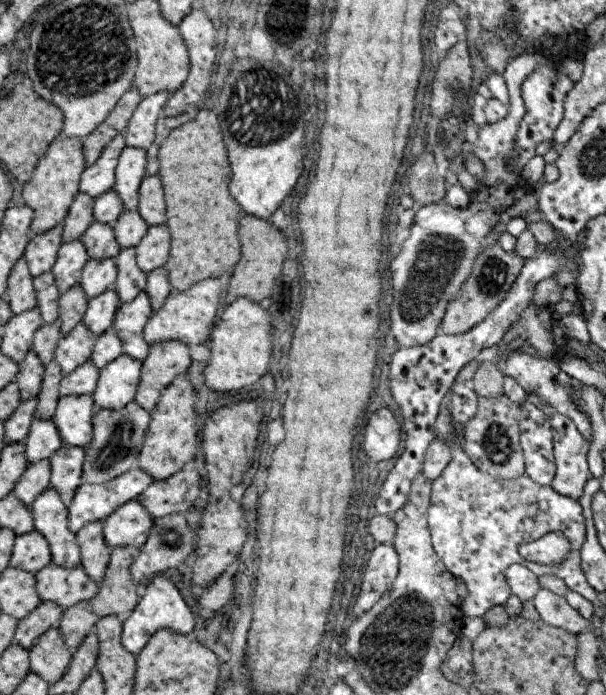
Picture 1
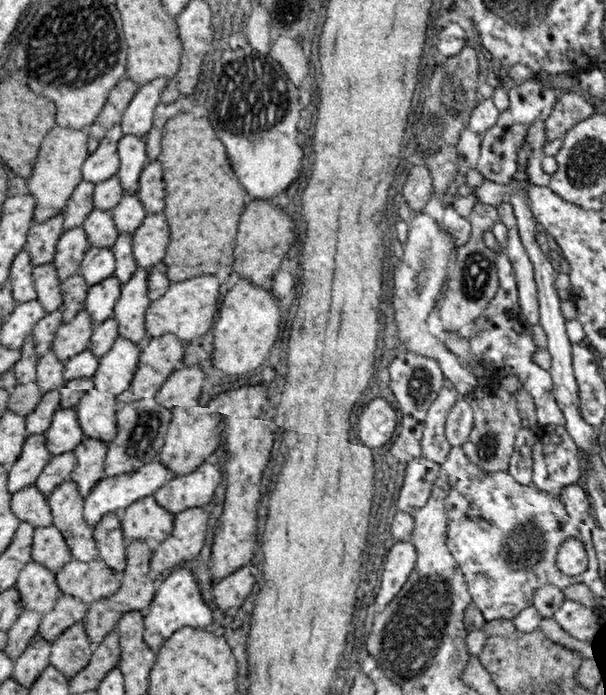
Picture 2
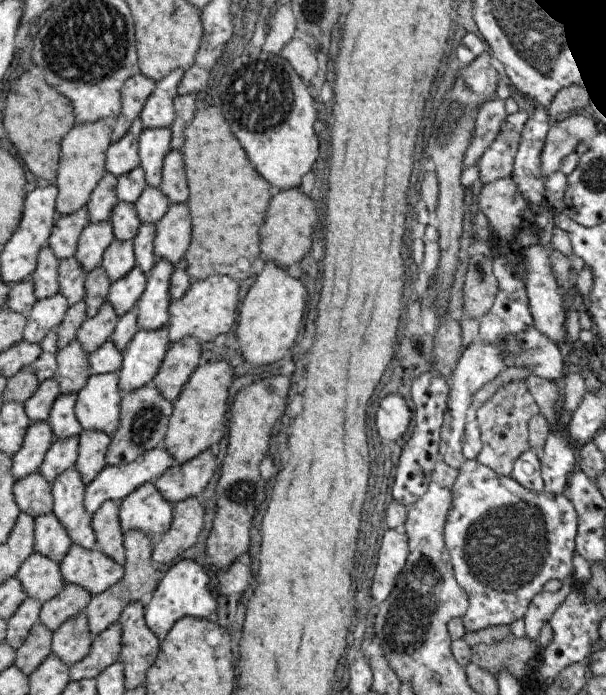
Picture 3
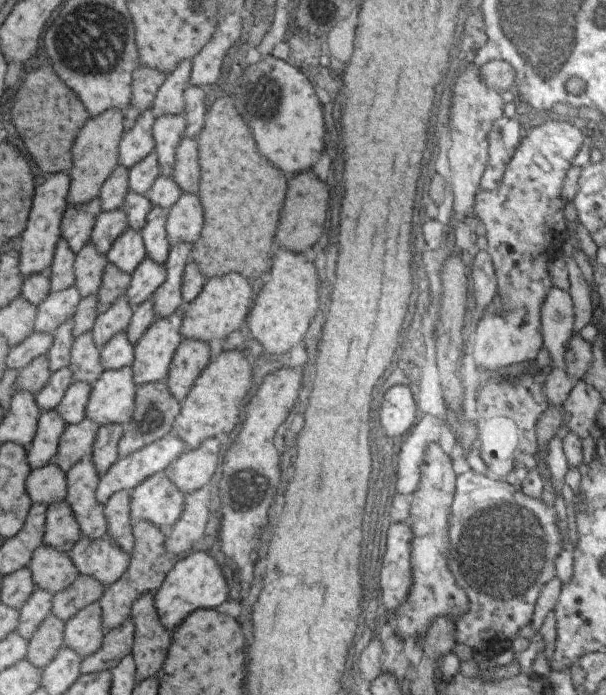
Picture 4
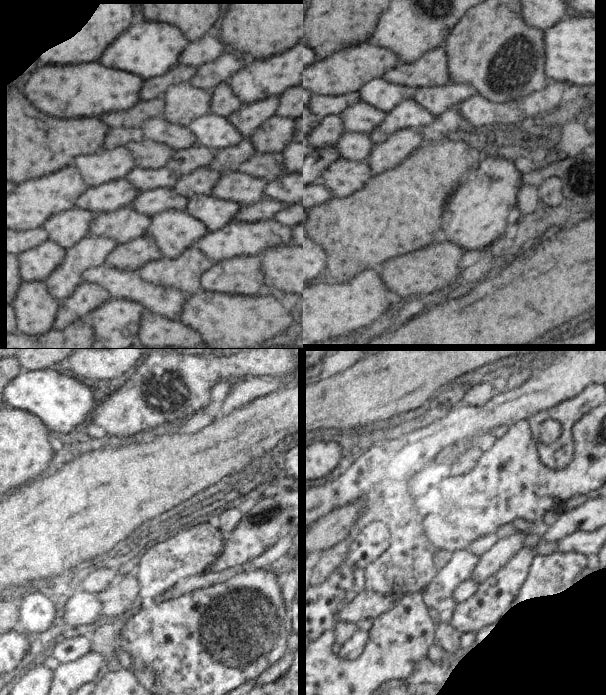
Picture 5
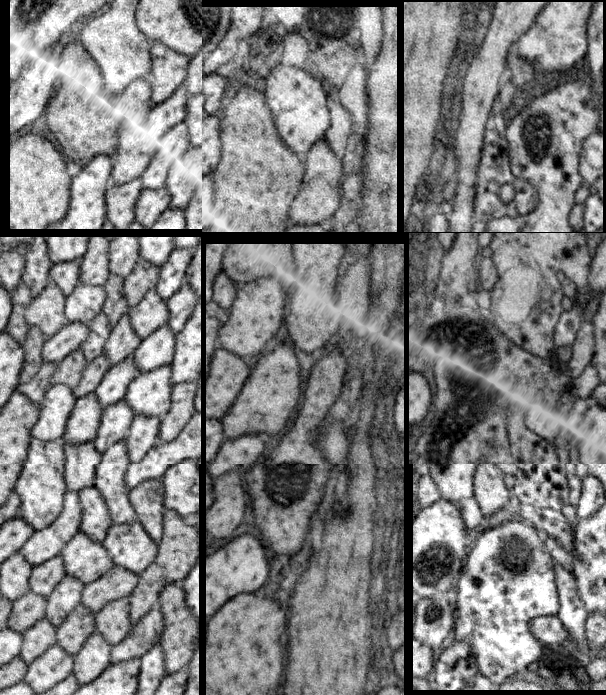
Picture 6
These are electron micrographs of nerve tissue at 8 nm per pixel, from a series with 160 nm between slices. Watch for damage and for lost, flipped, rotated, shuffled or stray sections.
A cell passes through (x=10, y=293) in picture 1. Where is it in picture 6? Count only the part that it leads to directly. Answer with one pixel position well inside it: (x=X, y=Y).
(x=94, y=266)

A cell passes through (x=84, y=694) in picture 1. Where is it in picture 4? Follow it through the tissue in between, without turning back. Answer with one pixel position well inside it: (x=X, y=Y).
(x=123, y=680)

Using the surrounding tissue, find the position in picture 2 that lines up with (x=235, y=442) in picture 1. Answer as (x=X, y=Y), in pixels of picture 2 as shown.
(x=246, y=445)

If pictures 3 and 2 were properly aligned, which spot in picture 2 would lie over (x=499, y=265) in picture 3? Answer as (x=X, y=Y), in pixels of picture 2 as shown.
(x=488, y=262)

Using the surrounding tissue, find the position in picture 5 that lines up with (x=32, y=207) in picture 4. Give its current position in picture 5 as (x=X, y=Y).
(x=272, y=48)

